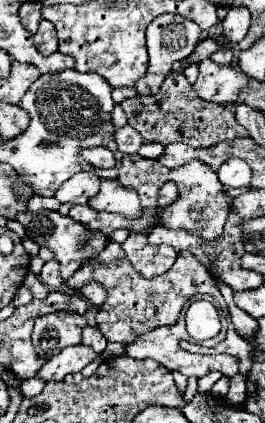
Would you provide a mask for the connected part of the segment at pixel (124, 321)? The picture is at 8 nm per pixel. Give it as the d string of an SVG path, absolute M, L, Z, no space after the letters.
M180 251L174 267L170 267L164 275L158 275L152 279L144 279L136 269L132 269L128 259L114 261L108 265L86 263L86 265L82 265L82 269L78 269L66 281L66 287L70 287L70 289L82 287L88 281L98 281L100 285L106 287L108 299L104 301L104 305L96 313L96 323L98 329L109 342L119 342L126 345L126 343L134 341L138 335L144 335L156 327L174 325L180 317L184 303L198 293L208 293L219 300L230 327L233 327L226 302L214 285L214 277L190 251Z

